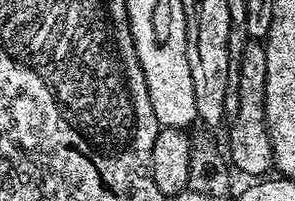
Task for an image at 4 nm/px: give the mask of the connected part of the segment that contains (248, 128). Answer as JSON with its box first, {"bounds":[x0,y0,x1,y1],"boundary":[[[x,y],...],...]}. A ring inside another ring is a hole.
{"bounds":[228,42,274,178],"boundary":[[[250,42],[243,50],[243,63],[239,66],[239,112],[228,125],[229,150],[228,159],[232,167],[249,178],[261,178],[266,175],[268,168],[274,167],[273,143],[267,130],[265,117],[265,95],[267,94],[267,54],[265,45],[261,42]]]}

